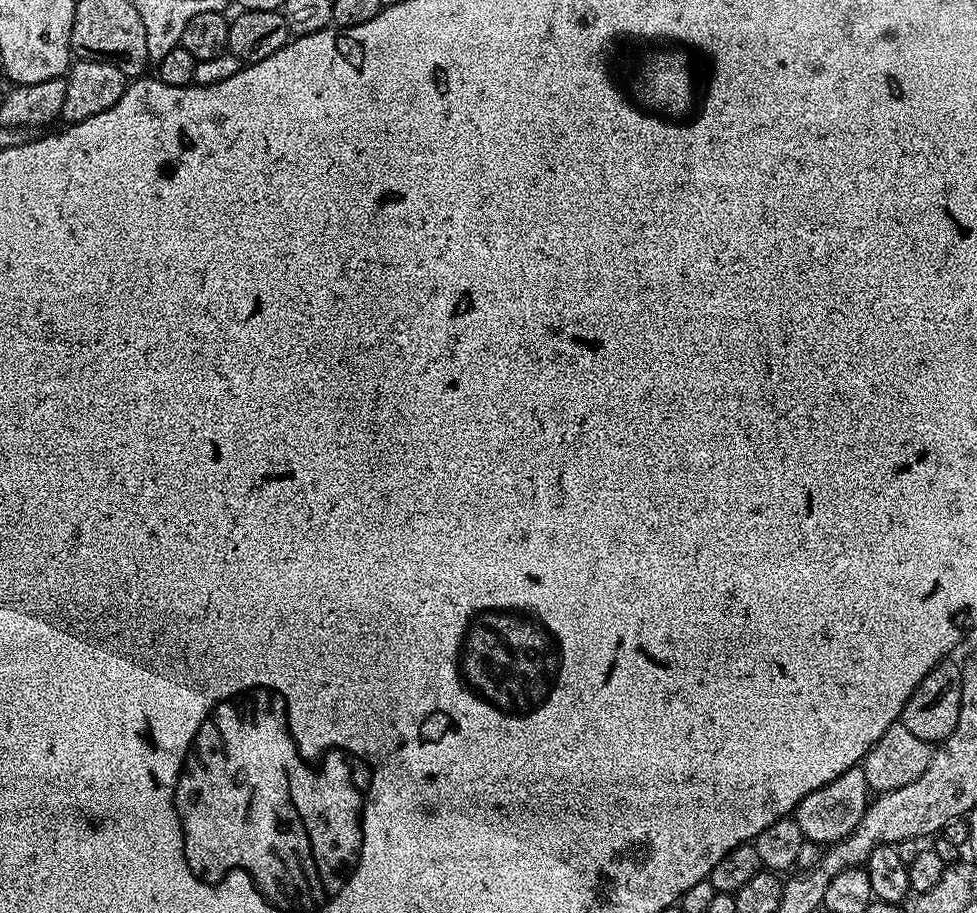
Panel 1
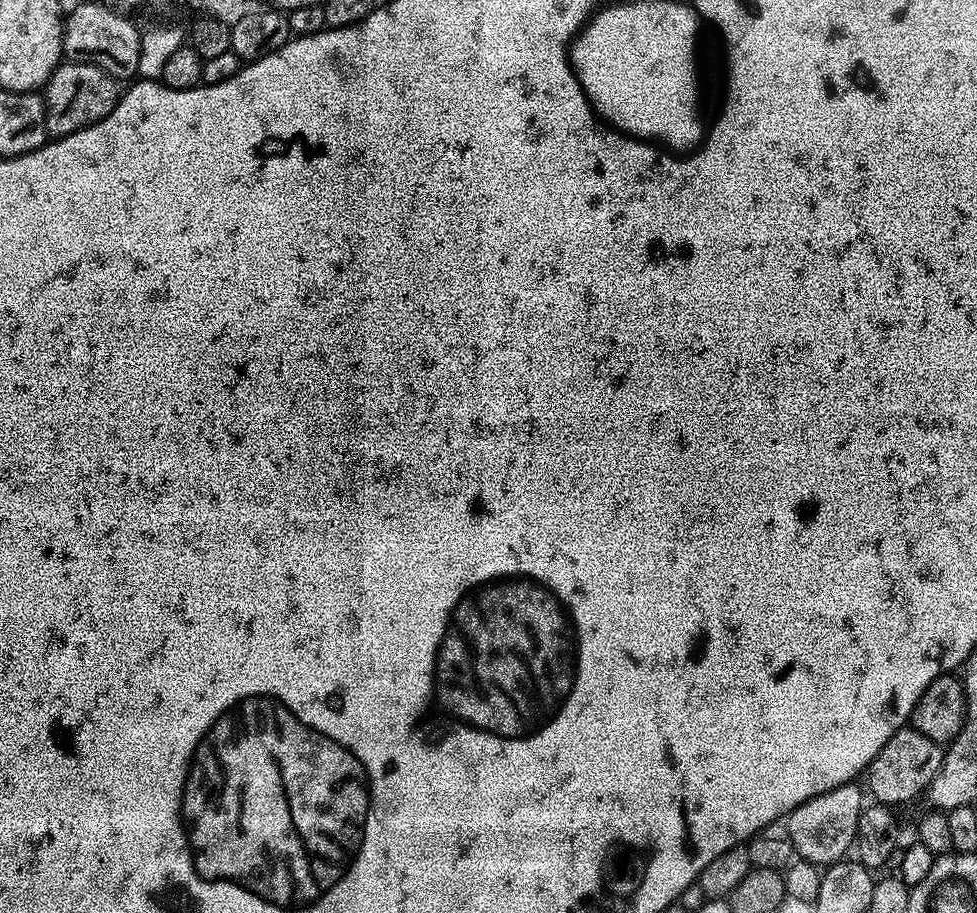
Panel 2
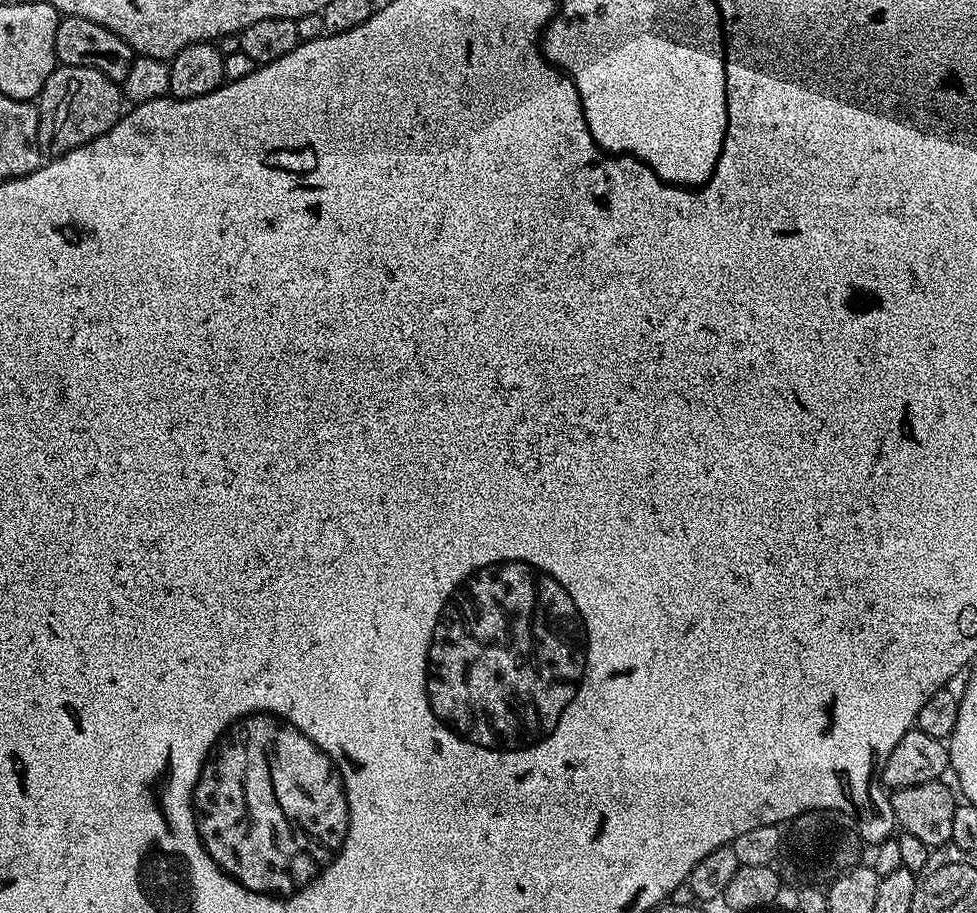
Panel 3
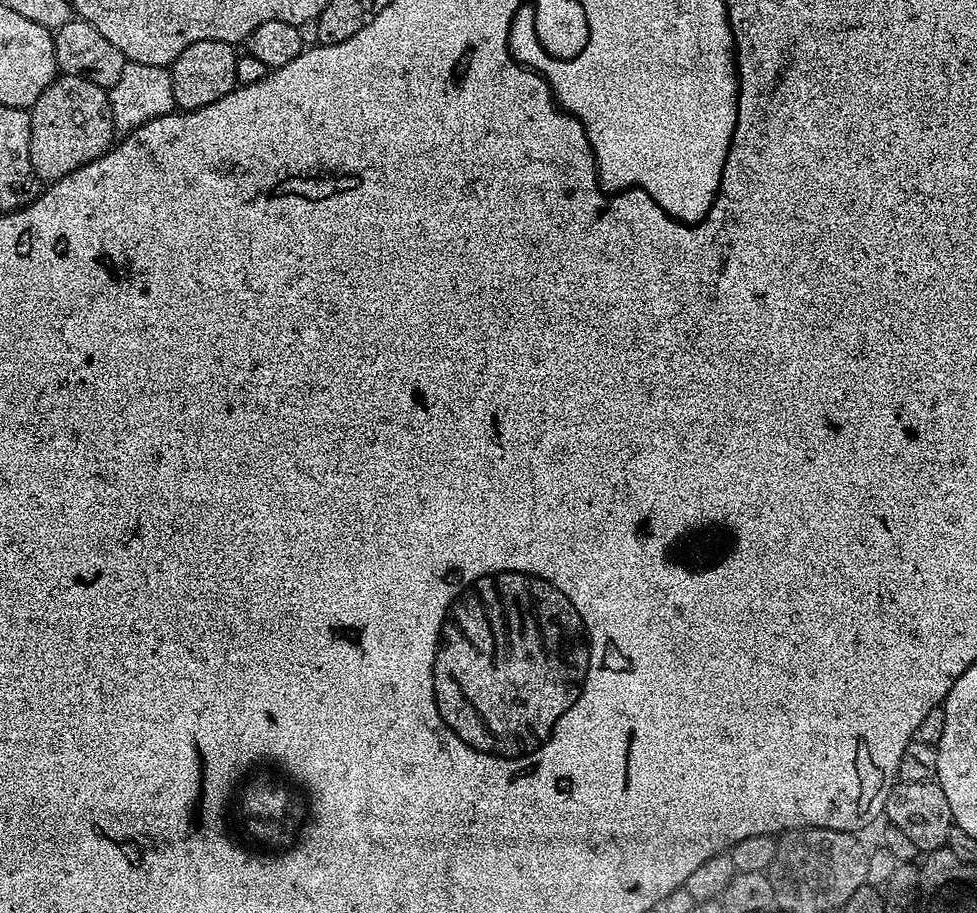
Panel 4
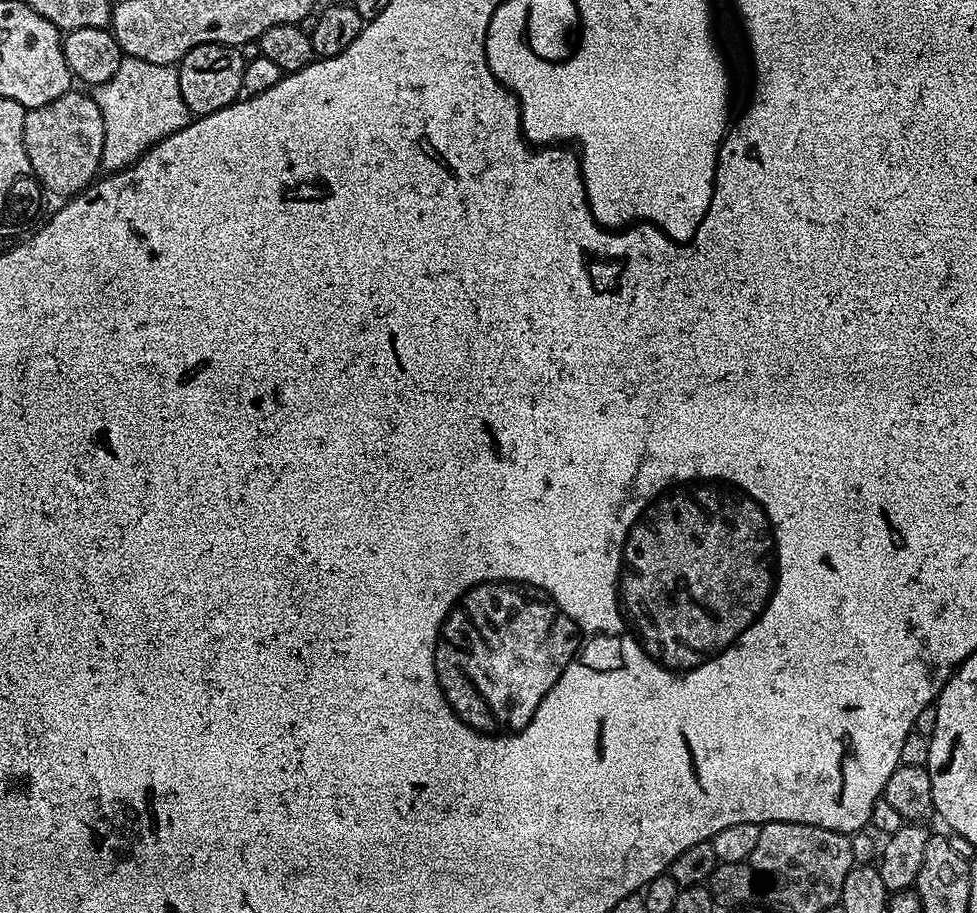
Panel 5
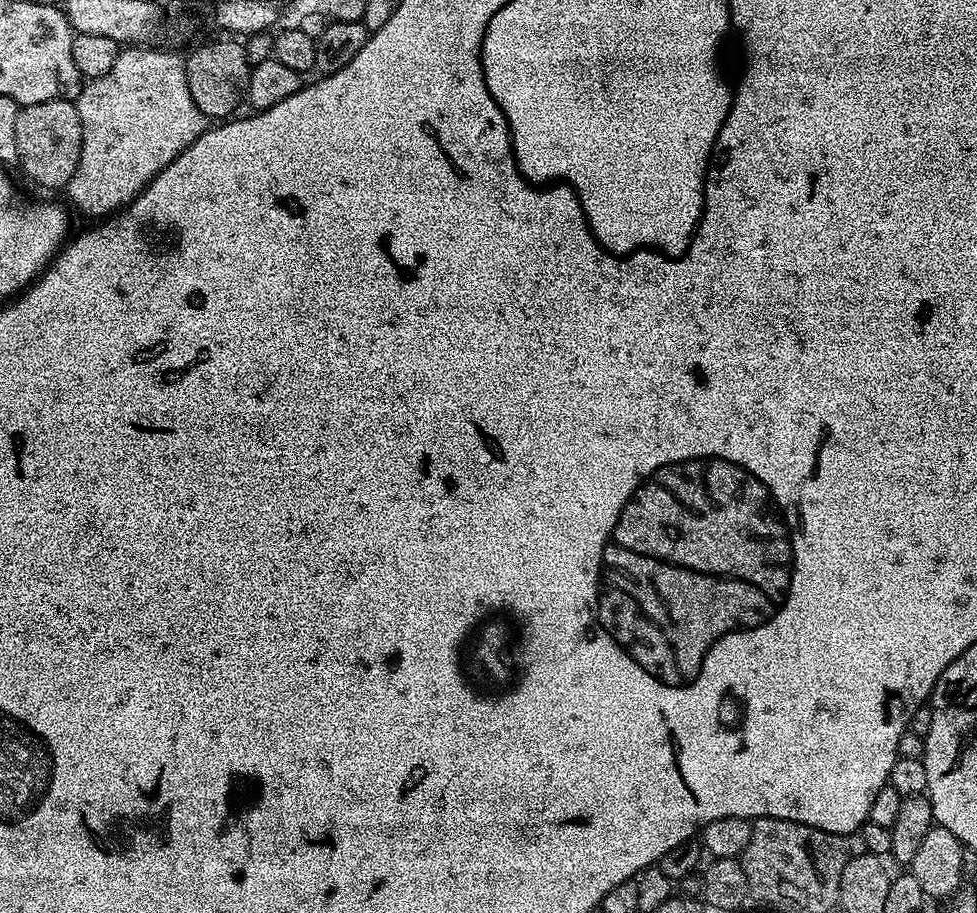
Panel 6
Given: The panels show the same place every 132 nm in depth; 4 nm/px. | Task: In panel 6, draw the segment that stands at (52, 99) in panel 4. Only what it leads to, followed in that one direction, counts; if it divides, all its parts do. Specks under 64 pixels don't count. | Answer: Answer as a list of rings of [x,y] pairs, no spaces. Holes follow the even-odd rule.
[[[51,100],[23,105],[14,118],[14,142],[18,142],[18,164],[34,183],[63,189],[74,178],[82,154],[82,122],[75,103]]]

